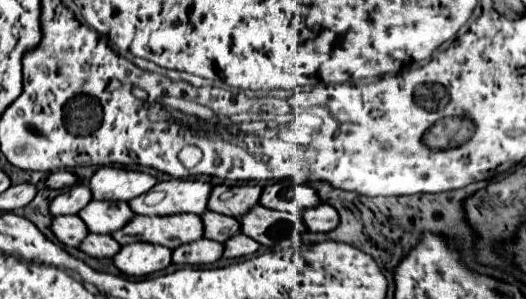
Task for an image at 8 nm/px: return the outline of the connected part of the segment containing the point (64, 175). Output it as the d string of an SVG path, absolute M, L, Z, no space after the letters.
M55 171L49 173L45 179L45 185L49 189L63 189L63 187L71 187L77 183L77 177L71 171Z

